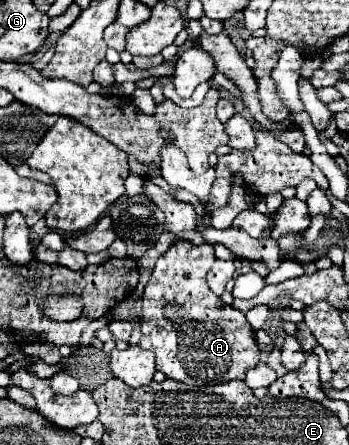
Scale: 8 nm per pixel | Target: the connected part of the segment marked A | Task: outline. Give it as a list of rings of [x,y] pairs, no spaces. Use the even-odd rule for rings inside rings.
[[[175,243],[153,267],[151,279],[143,293],[143,319],[141,319],[141,349],[149,349],[157,357],[157,369],[169,379],[189,385],[217,385],[231,379],[245,379],[245,371],[255,367],[261,357],[261,349],[255,339],[255,331],[245,319],[245,313],[233,305],[223,303],[207,285],[207,273],[215,263],[213,247],[209,243]]]

